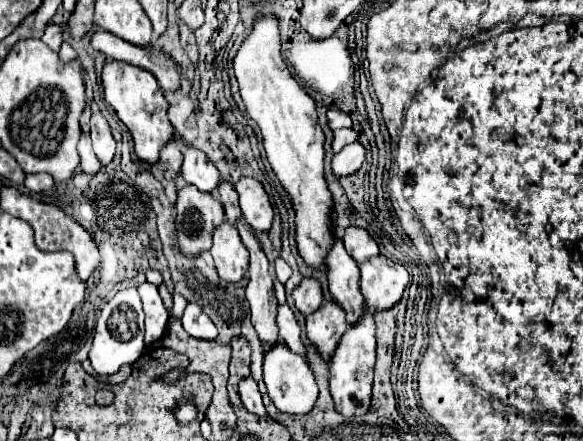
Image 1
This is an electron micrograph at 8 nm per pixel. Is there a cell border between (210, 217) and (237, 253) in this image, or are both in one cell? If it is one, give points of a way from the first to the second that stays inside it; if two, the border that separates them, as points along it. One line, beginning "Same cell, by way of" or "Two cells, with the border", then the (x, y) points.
Two cells, with the border (210, 250), (212, 246), (212, 235), (215, 231), (215, 228), (218, 228), (224, 221), (226, 221)

